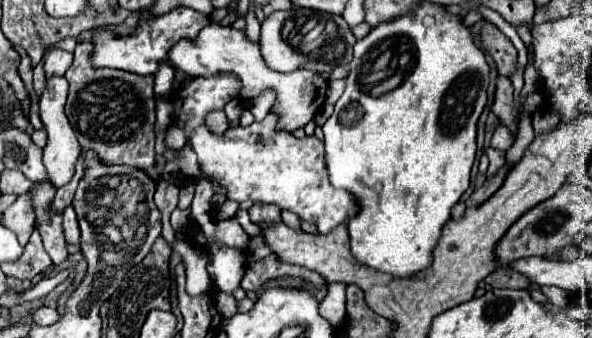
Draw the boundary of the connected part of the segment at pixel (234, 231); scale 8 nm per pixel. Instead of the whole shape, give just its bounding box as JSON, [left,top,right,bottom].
[216,219,248,249]

